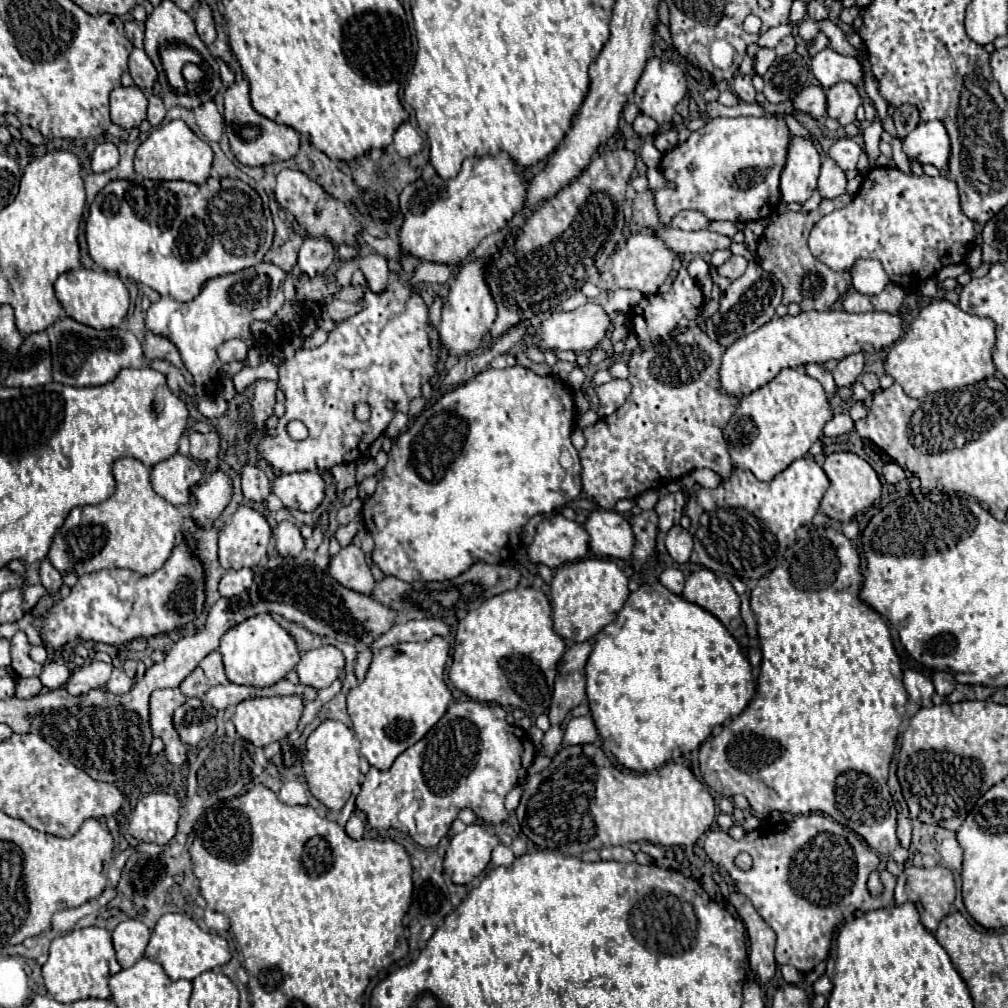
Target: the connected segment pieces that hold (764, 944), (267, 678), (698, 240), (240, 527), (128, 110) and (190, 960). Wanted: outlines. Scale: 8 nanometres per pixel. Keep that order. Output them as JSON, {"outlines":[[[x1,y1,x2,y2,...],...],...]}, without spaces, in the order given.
{"outlines":[[[730,894,730,904,736,908,740,918,746,924,748,938,750,938,750,968,758,974,760,980,768,982,776,972,776,960,774,960,774,946,776,946,776,934,774,930,762,920,762,916,756,912,756,908,750,904,750,900,740,894]],[[270,614,252,616,234,628,230,628,220,640,220,654,224,660,224,670,230,682,246,686,272,686,278,680,284,680,290,670,300,660,300,650,294,636,284,630]],[[662,226,656,234,660,234,668,248,680,252,680,254,712,254,714,250,728,250,732,246,732,238,710,232,710,230,698,230,698,232,684,232,678,228]],[[240,506,220,532,220,566,224,570,238,570,258,564,268,550,270,536,272,530,266,518,248,506]],[[138,86,114,88,110,94,110,118,122,130,132,130,146,118,146,96]],[[164,914,152,930,152,938,146,948,146,958,162,964,170,980,182,980,182,978,194,980,202,972,224,966,230,960,230,948,224,938,220,938,218,934,212,936,210,932,204,932,186,914]]]}

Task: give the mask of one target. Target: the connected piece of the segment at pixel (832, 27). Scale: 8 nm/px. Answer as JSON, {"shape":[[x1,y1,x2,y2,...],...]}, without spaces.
{"shape":[[822,20,820,22,820,28,822,28,822,32,828,38,828,48,834,48,838,54,844,54,844,56,858,56,858,52,850,46,846,34,834,22]]}

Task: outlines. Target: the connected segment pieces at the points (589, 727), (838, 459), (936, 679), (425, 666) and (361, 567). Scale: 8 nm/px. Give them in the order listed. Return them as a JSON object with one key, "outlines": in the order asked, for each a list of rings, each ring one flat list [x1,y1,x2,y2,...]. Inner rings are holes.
{"outlines":[[[590,716,572,718,564,730,564,742,562,746,572,744,592,744,598,738,598,730,594,726,594,720]],[[834,452,834,454,826,456,822,468,824,468,826,476,830,478,830,488,826,490,826,494,822,498,822,510,832,520,838,520,842,524,850,522,856,514,868,510,874,504,874,500,878,500,882,494,882,484,878,480,878,474,874,472,874,468,852,452]],[[934,672,932,674,932,682,934,682,934,688,940,696,948,696,954,686,956,686,956,680,954,680,954,674,952,672]],[[442,636,426,642,404,642,386,646,374,654,362,684,348,692,348,714,352,730,362,742,362,756,370,766,388,770,392,762,416,744,444,714,452,692,444,680,450,644]],[[348,546,342,548,338,556,330,558,330,576,340,582,342,586,360,592,360,594,372,594,376,580,370,574,370,568,366,564,366,558,360,548]]]}

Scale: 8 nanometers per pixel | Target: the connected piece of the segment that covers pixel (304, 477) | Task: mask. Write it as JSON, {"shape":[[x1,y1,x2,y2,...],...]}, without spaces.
{"shape":[[318,472,280,474,272,484,272,492,288,510,312,512,324,500,324,480]]}

